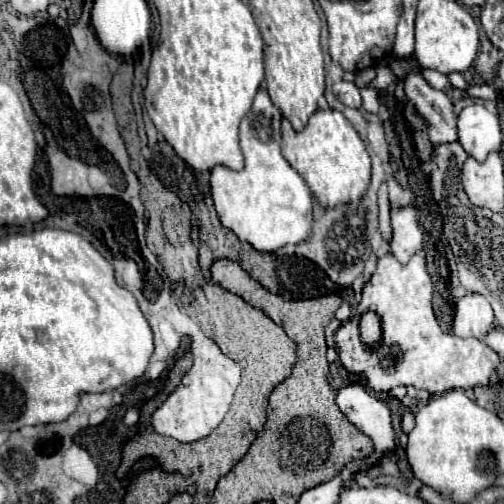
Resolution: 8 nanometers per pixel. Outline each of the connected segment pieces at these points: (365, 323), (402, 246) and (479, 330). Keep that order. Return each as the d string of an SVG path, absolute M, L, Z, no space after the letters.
M368 312L362 316L360 320L360 332L362 332L362 342L368 346L368 348L376 348L382 340L382 332L380 332L380 322L378 322L378 316Z
M414 208L392 210L392 230L394 238L390 242L390 254L406 264L418 250L422 250L422 230L418 228Z
M468 294L456 302L454 334L460 338L484 338L494 326L494 312L486 298L480 294Z

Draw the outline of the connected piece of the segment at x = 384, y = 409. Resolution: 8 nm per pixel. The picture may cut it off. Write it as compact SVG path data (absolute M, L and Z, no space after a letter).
M354 380L348 386L336 390L336 404L342 414L374 442L380 452L394 450L394 430L390 424L388 406L372 396L362 380Z

